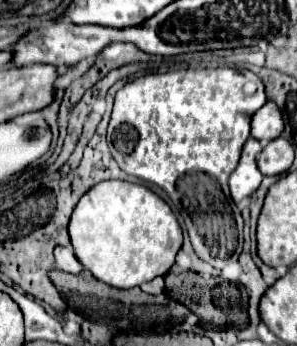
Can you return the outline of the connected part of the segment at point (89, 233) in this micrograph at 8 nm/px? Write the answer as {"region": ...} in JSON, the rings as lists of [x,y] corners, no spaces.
{"region":[[[103,181],[85,193],[71,215],[69,235],[81,265],[117,289],[167,275],[183,245],[183,231],[171,207],[151,189],[127,181]]]}

